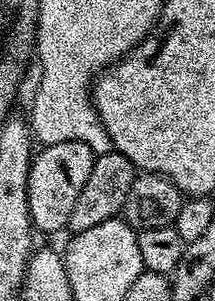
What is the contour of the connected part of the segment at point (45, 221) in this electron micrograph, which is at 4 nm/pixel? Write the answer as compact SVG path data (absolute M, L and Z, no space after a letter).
M62 142L52 146L43 146L32 157L31 171L27 181L27 203L31 213L31 224L36 231L44 230L47 234L55 234L66 227L69 212L73 212L73 204L77 204L77 196L81 196L81 188L85 188L85 180L89 180L89 172L93 172L93 164L97 155L89 148L89 144L80 142Z

